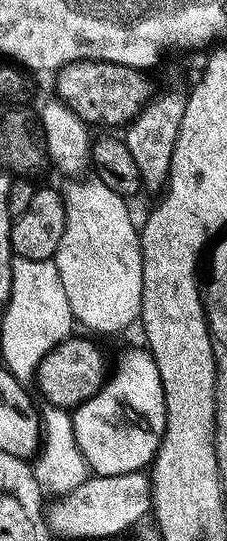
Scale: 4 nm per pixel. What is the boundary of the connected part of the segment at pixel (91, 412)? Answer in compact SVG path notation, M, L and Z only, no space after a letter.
M142 350L125 352L120 357L119 364L116 367L114 364L113 374L101 389L101 393L97 393L97 397L75 408L73 412L77 445L83 456L87 458L88 468L96 476L109 478L146 472L154 464L163 444L167 428L167 402L161 381L161 369L157 369L157 361L151 355L150 350Z

